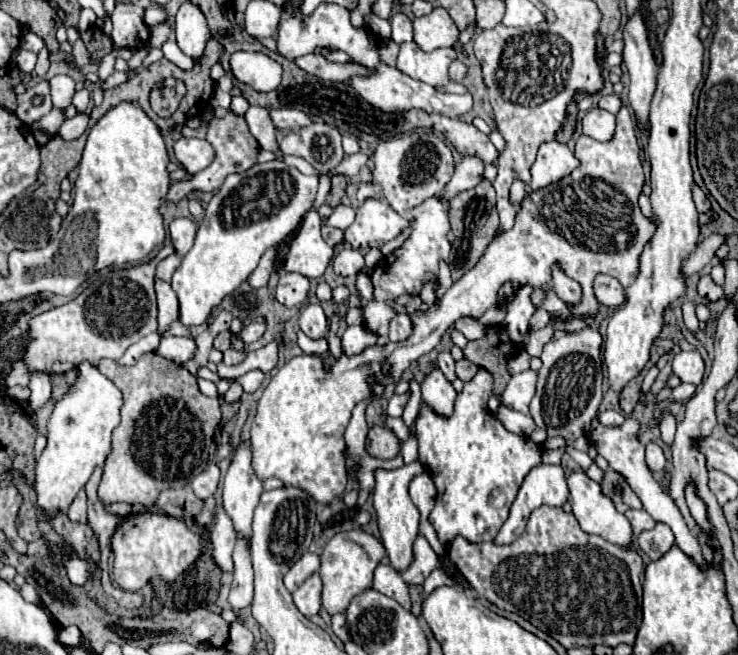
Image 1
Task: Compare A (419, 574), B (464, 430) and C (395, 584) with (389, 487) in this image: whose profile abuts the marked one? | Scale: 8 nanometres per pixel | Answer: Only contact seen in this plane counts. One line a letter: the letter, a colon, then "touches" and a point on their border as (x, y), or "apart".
A: touches (413, 554)
B: touches (422, 464)
C: touches (394, 568)

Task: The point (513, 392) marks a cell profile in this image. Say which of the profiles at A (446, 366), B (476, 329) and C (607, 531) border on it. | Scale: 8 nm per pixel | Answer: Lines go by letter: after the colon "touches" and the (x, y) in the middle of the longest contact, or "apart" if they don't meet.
A: apart
B: apart
C: apart

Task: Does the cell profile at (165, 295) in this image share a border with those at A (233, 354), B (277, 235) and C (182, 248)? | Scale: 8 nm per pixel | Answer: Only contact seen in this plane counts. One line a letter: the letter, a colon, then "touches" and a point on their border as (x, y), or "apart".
A: apart
B: touches (178, 301)
C: apart

